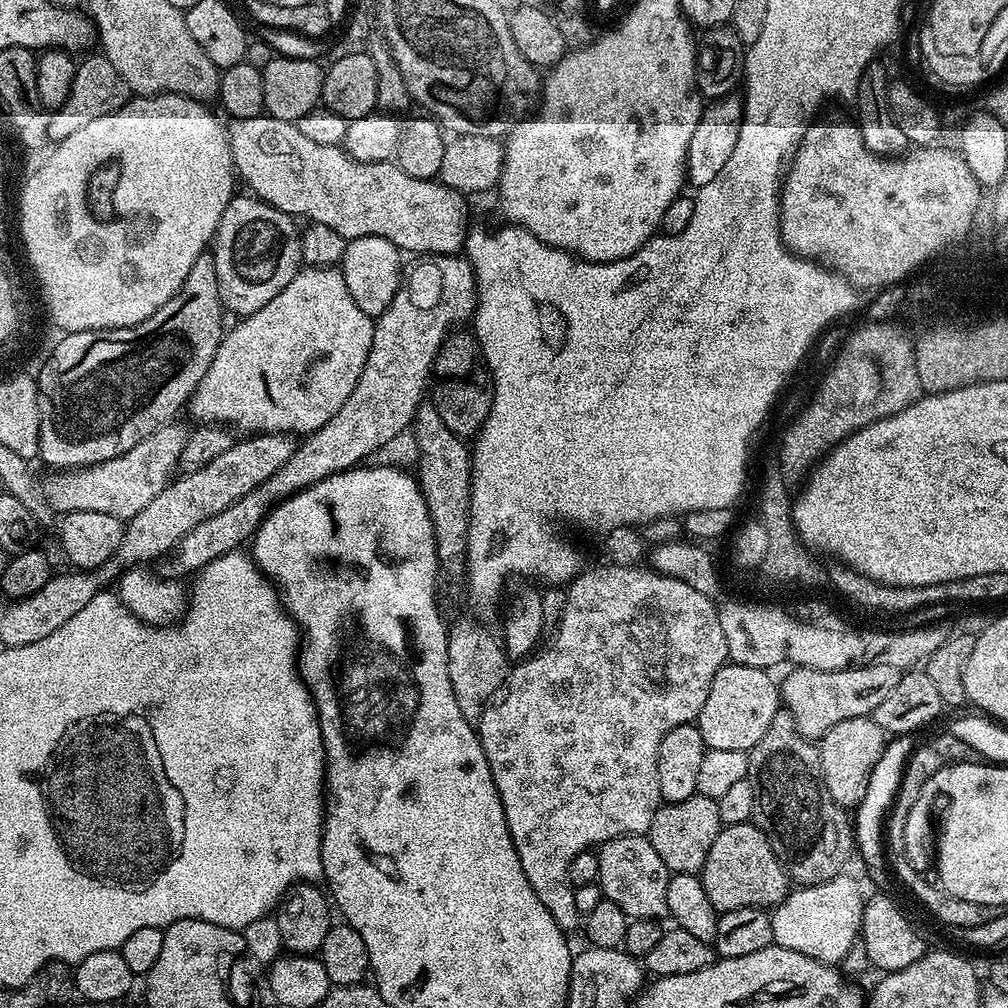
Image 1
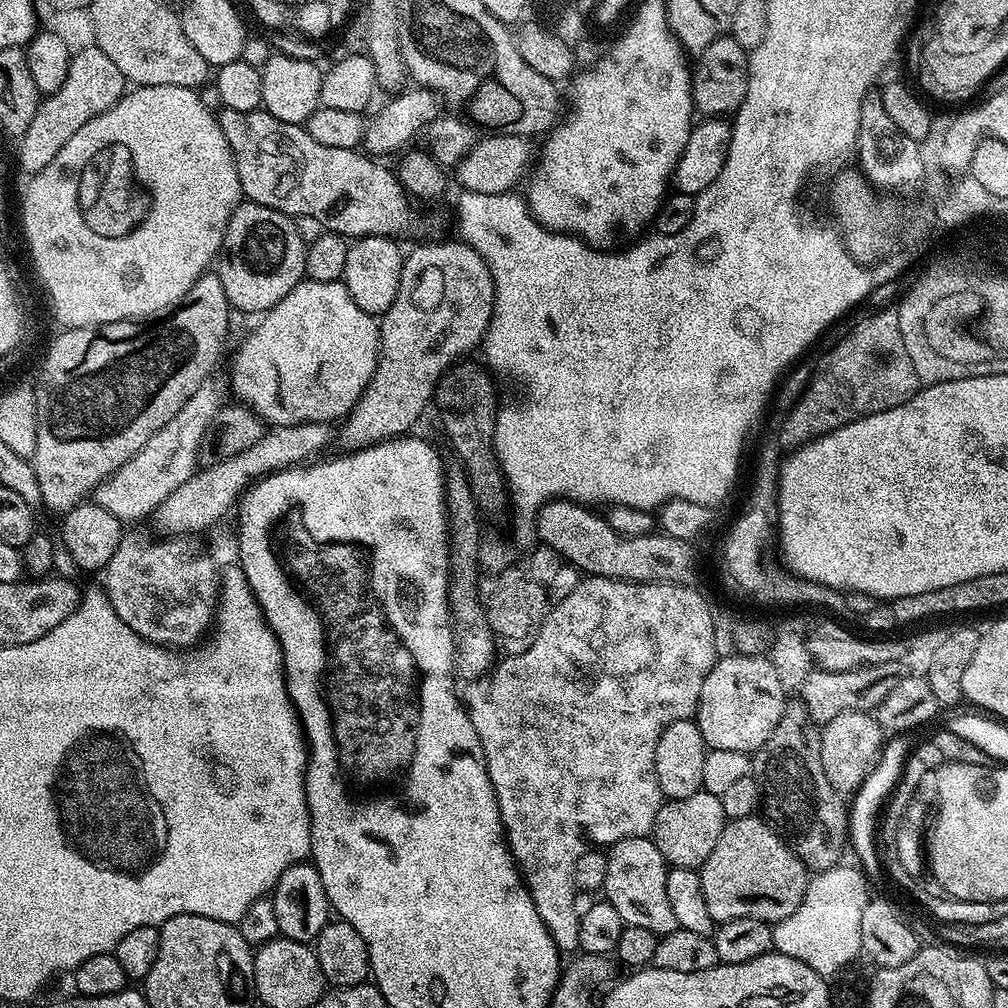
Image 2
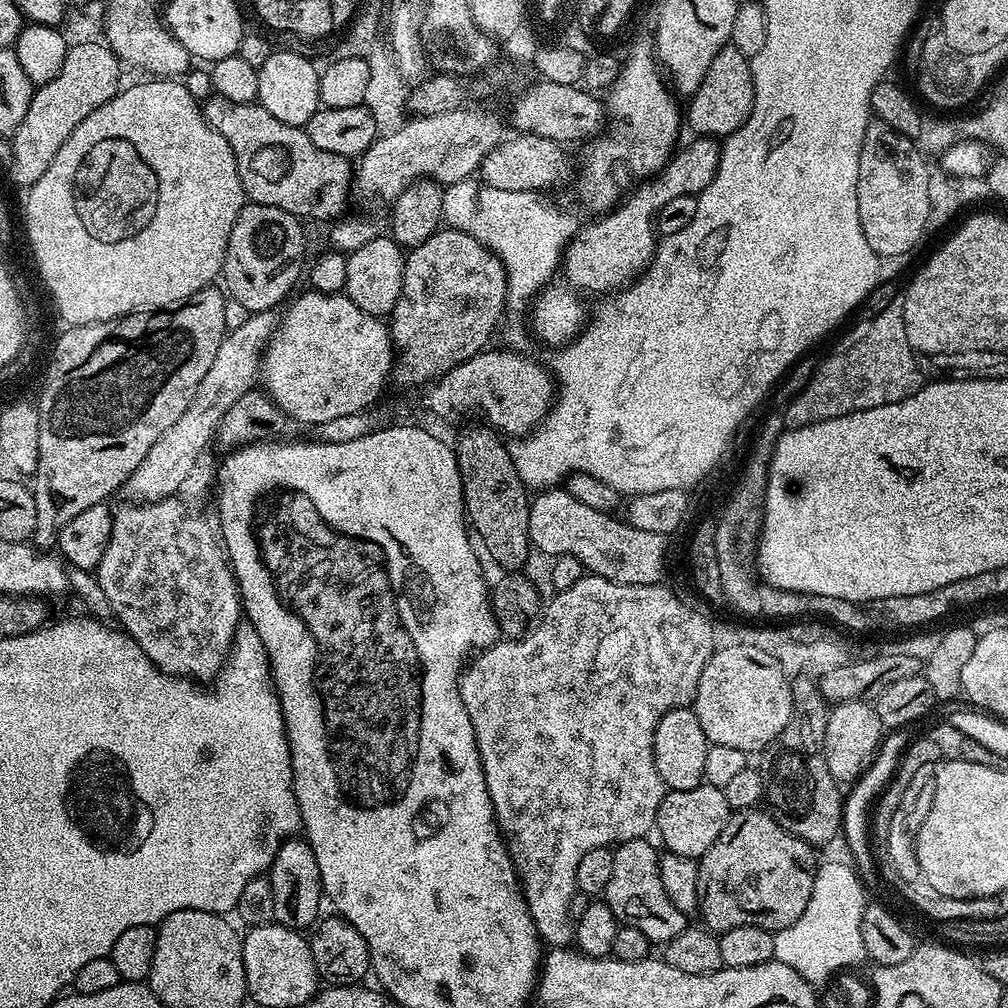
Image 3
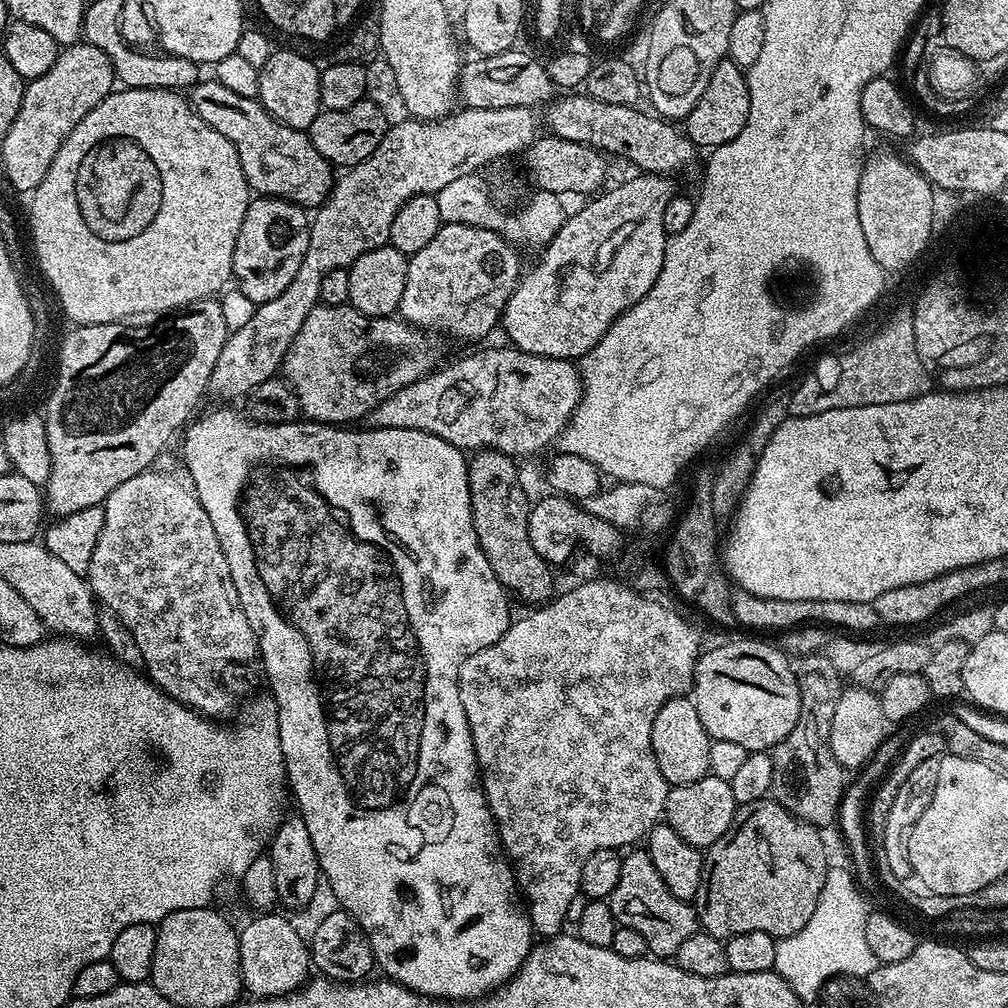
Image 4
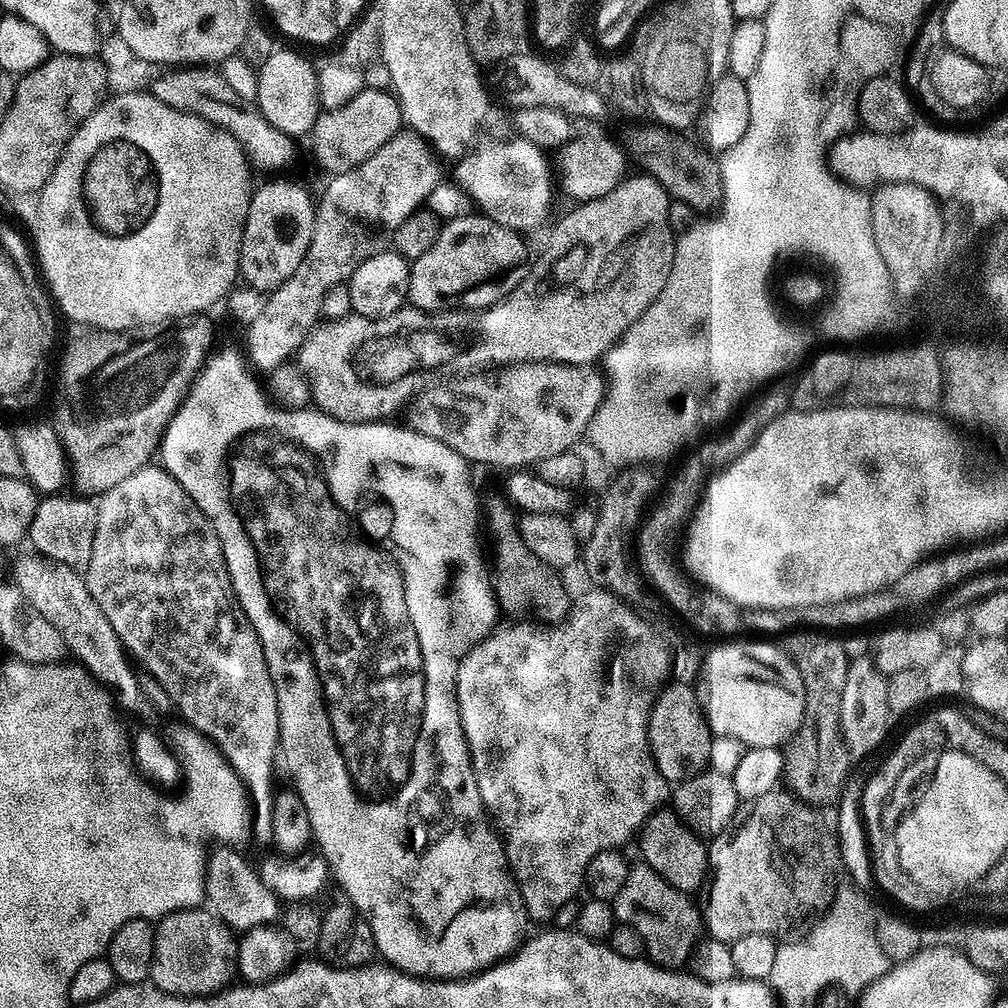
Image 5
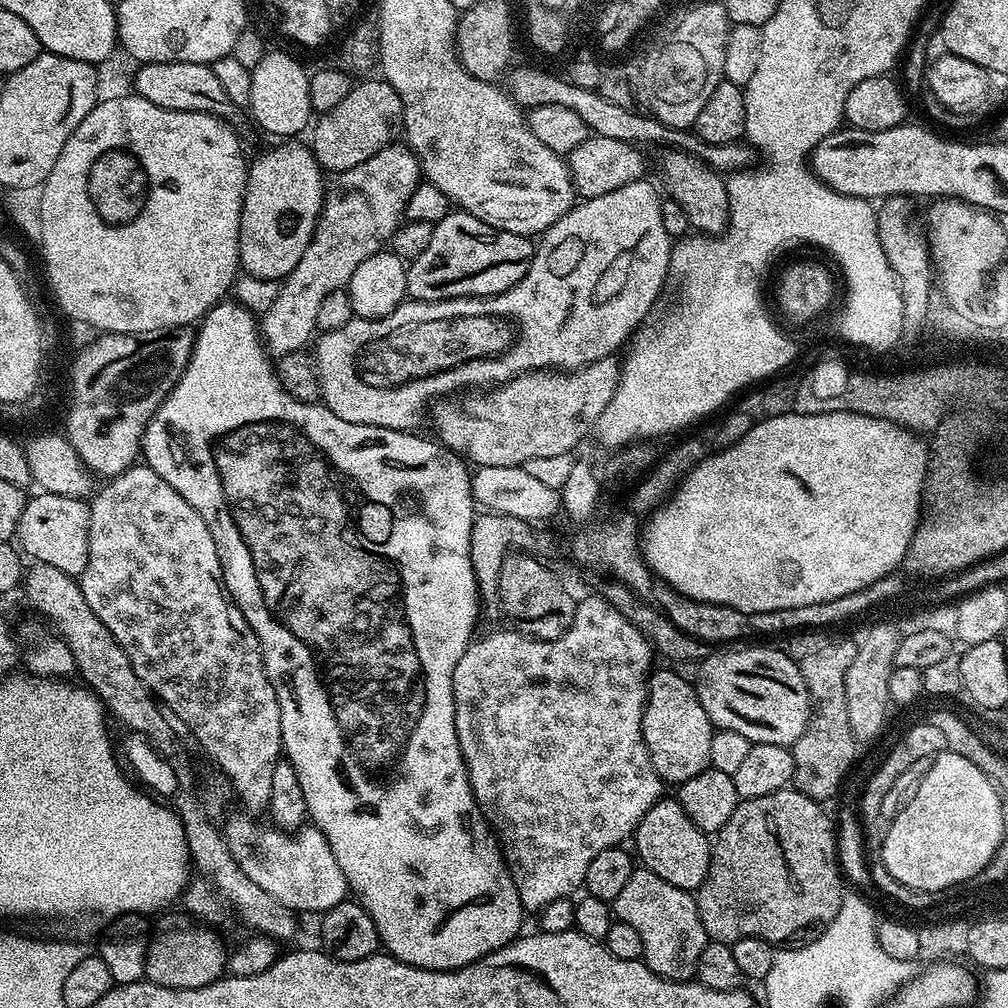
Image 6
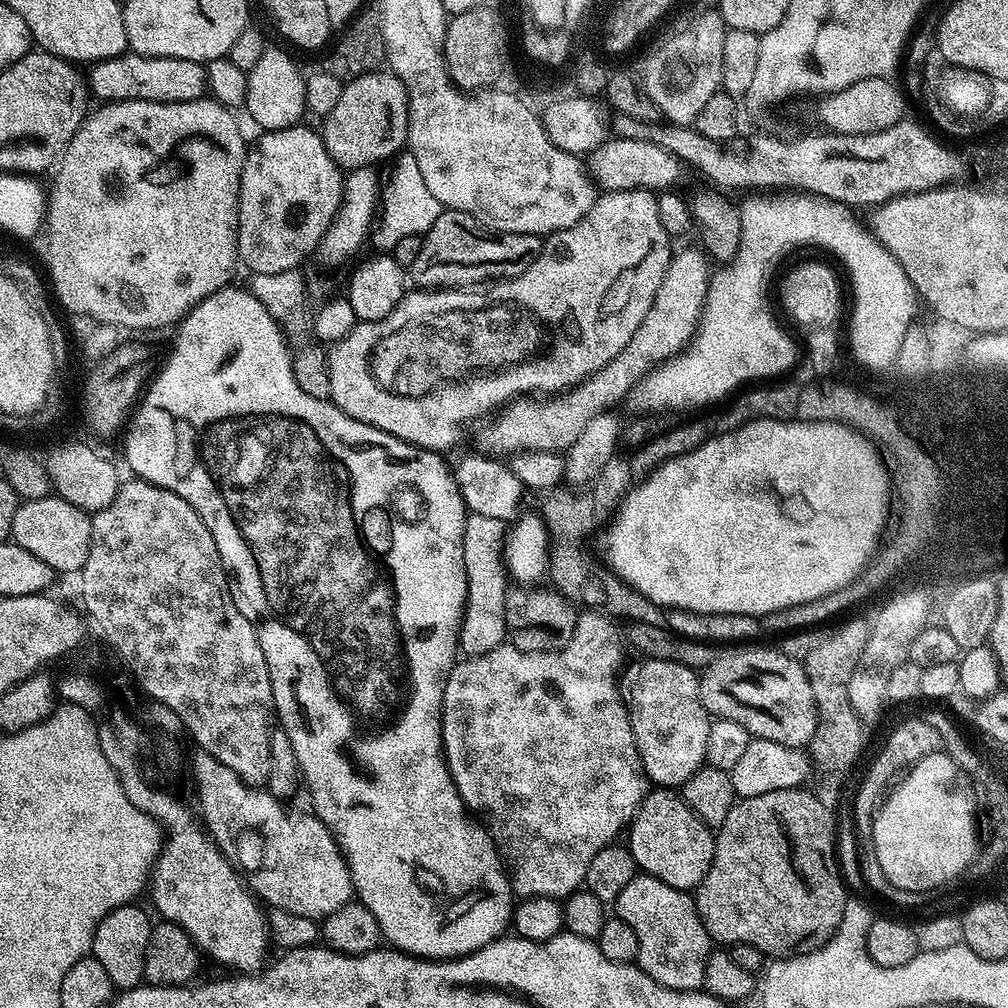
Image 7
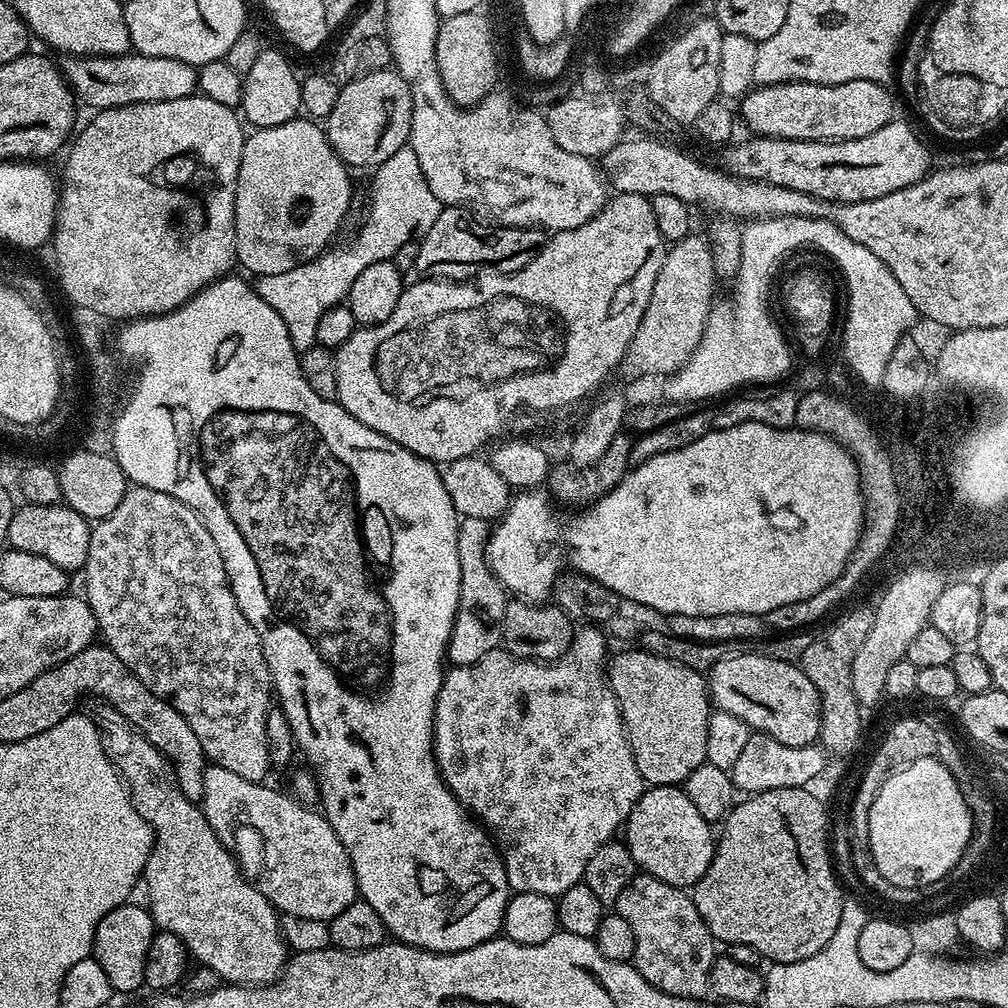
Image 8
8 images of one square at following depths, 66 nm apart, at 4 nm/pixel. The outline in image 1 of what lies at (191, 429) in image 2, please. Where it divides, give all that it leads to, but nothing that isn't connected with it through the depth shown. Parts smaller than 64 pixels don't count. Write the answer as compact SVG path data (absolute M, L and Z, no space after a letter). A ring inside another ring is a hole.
M169 422L158 430L154 430L154 434L150 434L145 440L138 442L138 446L126 450L126 454L122 454L118 458L110 458L106 462L95 464L89 468L53 471L52 477L45 484L43 481L42 495L53 513L56 514L94 510L98 514L110 514L110 518L118 518L122 522L126 522L130 518L134 518L134 514L139 514L157 494L162 494L162 490L173 479L187 438L188 432L180 425L180 422Z

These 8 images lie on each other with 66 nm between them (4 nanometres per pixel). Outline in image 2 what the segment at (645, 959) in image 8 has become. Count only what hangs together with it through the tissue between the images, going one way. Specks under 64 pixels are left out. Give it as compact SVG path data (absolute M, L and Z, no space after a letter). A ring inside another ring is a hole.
M648 836L622 838L607 849L606 882L603 899L623 918L625 924L642 926L654 935L670 934L678 926L674 910L666 898L666 874L669 864L662 858L662 850Z

